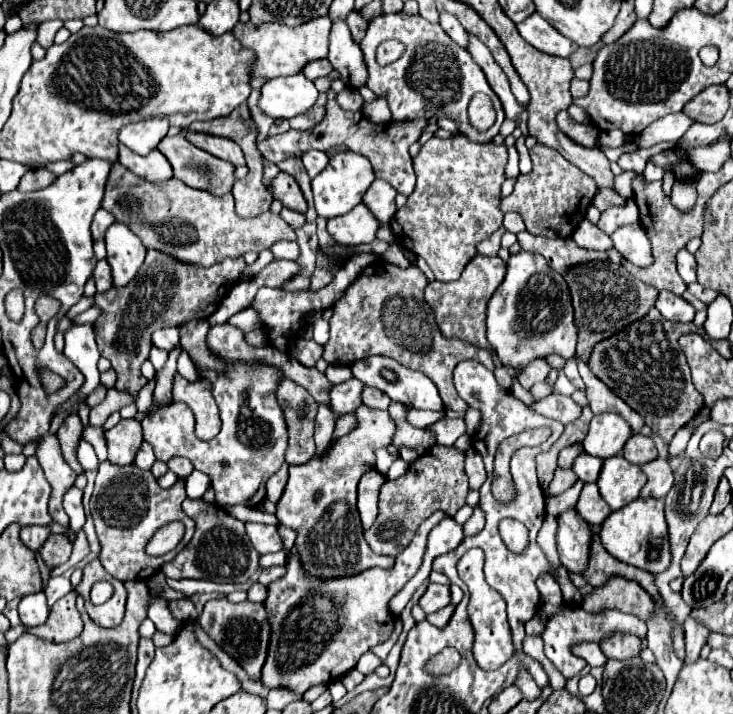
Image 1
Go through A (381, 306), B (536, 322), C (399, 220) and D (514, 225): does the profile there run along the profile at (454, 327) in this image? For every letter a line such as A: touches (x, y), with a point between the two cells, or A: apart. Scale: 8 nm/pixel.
A: touches (442, 331)
B: touches (487, 304)
C: touches (461, 272)
D: apart

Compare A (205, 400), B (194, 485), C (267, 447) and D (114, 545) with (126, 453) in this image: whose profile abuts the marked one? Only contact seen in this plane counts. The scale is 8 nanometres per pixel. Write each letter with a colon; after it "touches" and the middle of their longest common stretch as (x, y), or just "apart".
A: apart
B: apart
C: touches (141, 431)
D: touches (118, 465)

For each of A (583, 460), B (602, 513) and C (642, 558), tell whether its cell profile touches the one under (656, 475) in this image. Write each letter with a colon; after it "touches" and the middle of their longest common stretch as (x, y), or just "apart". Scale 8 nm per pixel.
A: apart
B: apart
C: touches (652, 497)

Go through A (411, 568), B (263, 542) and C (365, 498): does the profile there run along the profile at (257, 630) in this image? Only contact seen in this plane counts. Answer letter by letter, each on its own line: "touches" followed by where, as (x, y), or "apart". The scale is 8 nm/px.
A: touches (269, 640)
B: apart
C: apart

